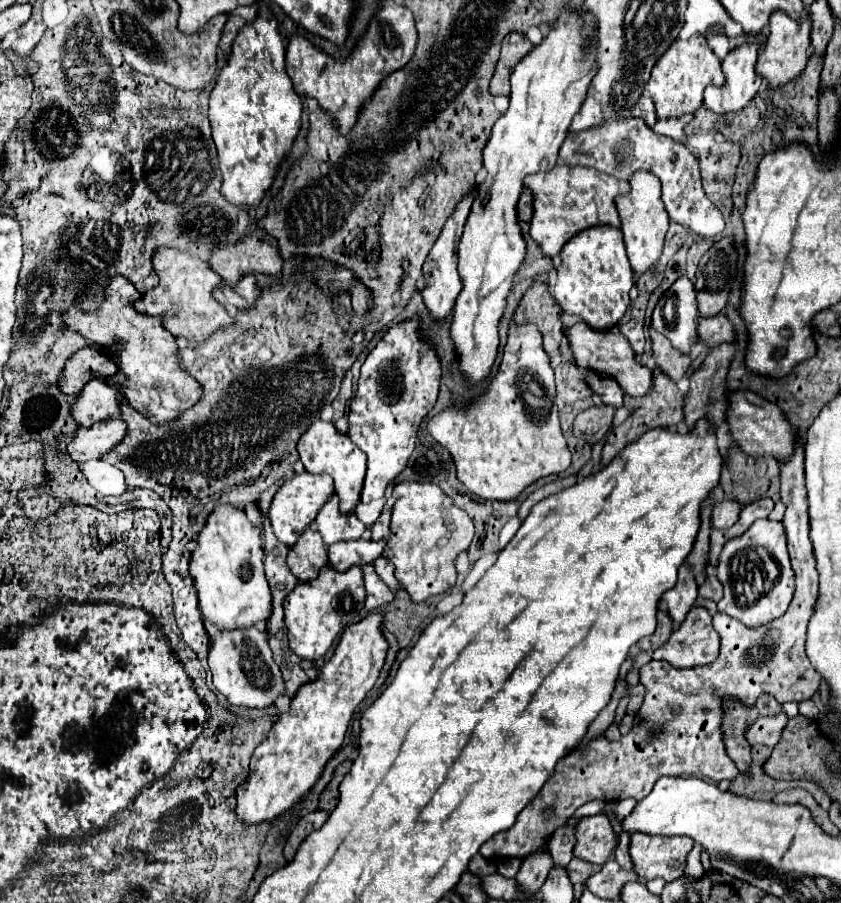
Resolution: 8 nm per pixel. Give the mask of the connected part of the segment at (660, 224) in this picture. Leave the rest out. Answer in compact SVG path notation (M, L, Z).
M637 172L637 176L629 180L629 184L631 184L631 194L617 196L615 204L621 216L621 232L625 236L625 248L631 268L635 274L645 274L653 264L657 264L663 252L665 234L669 230L669 216L661 200L661 182L657 180L657 176L649 172Z

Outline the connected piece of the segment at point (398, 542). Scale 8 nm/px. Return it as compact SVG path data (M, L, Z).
M401 482L383 506L379 520L371 526L373 540L385 540L383 558L395 566L395 578L413 602L449 592L455 586L455 558L467 552L473 540L473 522L435 484Z

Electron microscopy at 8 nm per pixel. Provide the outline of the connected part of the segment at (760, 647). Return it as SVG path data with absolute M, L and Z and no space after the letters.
M797 442L797 450L793 454L793 458L781 462L781 502L787 506L785 516L783 516L783 526L787 532L787 548L789 548L789 556L791 556L791 568L795 572L795 594L793 600L787 608L787 612L781 618L771 620L769 624L757 626L757 628L749 628L745 624L741 624L739 620L725 616L723 612L717 612L713 616L715 620L715 630L719 632L721 637L719 658L713 664L707 666L697 666L697 668L673 668L669 662L665 660L651 660L649 664L645 664L641 668L641 678L643 684L649 688L653 680L653 692L649 692L649 696L645 702L649 702L649 712L645 710L645 716L637 714L633 720L633 728L629 730L627 736L623 736L617 742L607 740L605 734L597 734L593 740L589 740L587 748L575 748L573 752L569 752L565 758L561 758L557 762L557 768L553 772L553 776L545 782L545 786L541 788L541 792L527 804L527 808L521 810L521 814L517 816L517 822L513 824L513 828L493 836L491 840L487 840L481 846L481 854L485 858L495 860L495 856L499 858L507 858L507 856L519 856L525 858L529 854L533 854L537 848L541 848L545 844L545 840L549 840L549 836L555 832L555 828L563 826L573 812L583 806L589 800L623 800L623 798L645 798L653 784L661 778L661 776L683 776L683 774L697 774L697 776L707 776L715 782L721 780L733 780L739 770L737 764L727 756L725 750L725 740L723 740L723 716L725 716L725 698L733 698L741 704L745 704L747 708L755 708L759 696L763 694L771 694L775 696L775 700L779 704L783 702L803 702L809 700L817 688L819 688L819 672L811 666L807 654L805 654L805 632L807 632L807 624L809 618L813 614L813 604L817 600L817 570L815 570L815 556L813 556L813 544L809 538L809 514L807 514L807 492L805 492L805 476L803 476L803 442Z

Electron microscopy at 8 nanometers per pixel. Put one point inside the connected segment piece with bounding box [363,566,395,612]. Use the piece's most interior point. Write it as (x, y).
(378, 595)

